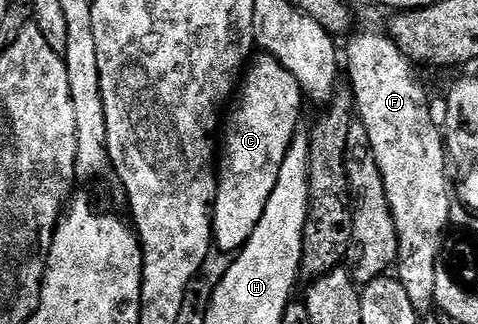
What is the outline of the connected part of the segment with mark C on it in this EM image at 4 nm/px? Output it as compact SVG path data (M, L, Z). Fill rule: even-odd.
M258 57L247 66L238 89L236 110L227 114L222 129L212 236L215 248L223 253L235 254L254 235L254 227L258 227L258 219L266 211L266 199L270 199L270 191L278 183L282 159L286 159L286 151L298 135L300 108L306 105L298 79L276 57Z

